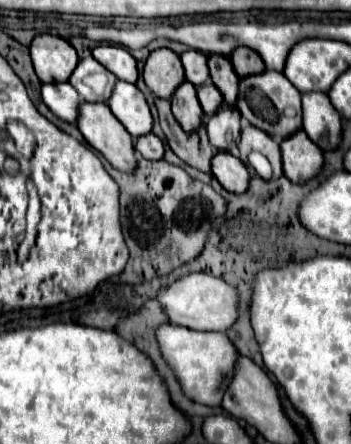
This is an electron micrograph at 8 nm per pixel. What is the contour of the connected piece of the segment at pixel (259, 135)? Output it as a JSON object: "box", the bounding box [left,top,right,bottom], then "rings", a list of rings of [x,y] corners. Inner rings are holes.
{"box":[238,121,282,177],"rings":[[[248,121],[242,123],[242,133],[240,133],[240,141],[238,141],[238,151],[240,151],[240,159],[246,163],[246,155],[256,149],[260,151],[262,155],[268,157],[270,165],[272,165],[272,171],[274,171],[274,177],[280,177],[282,175],[282,161],[280,161],[280,147],[278,143],[262,129],[250,125]]]}

